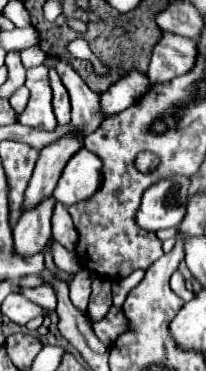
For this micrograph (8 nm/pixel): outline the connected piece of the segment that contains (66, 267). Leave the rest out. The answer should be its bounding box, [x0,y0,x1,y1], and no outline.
[53,243,81,275]

